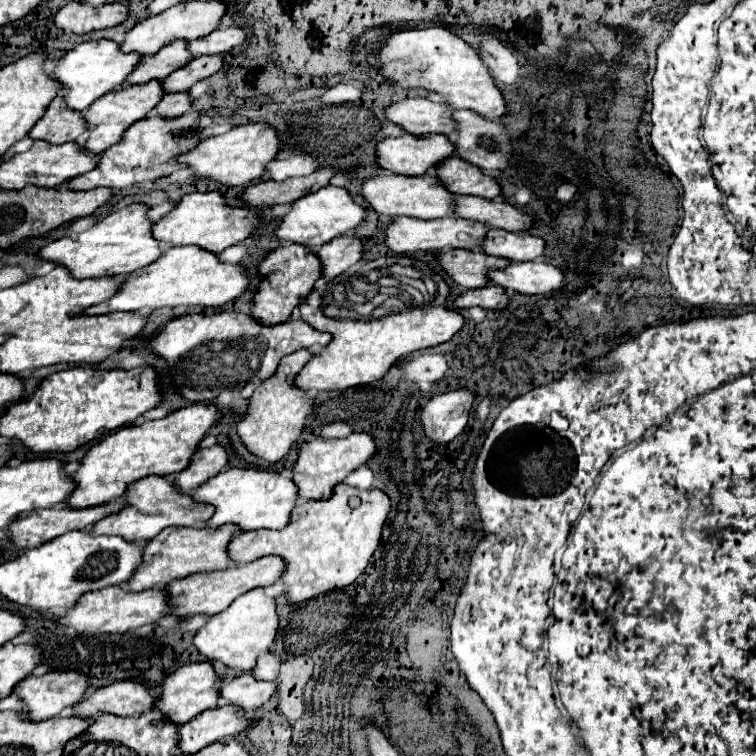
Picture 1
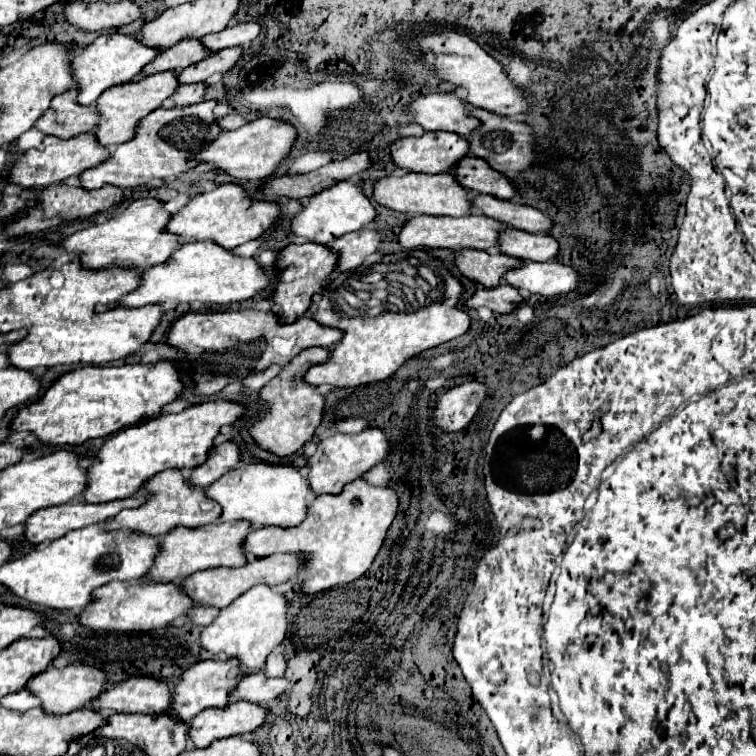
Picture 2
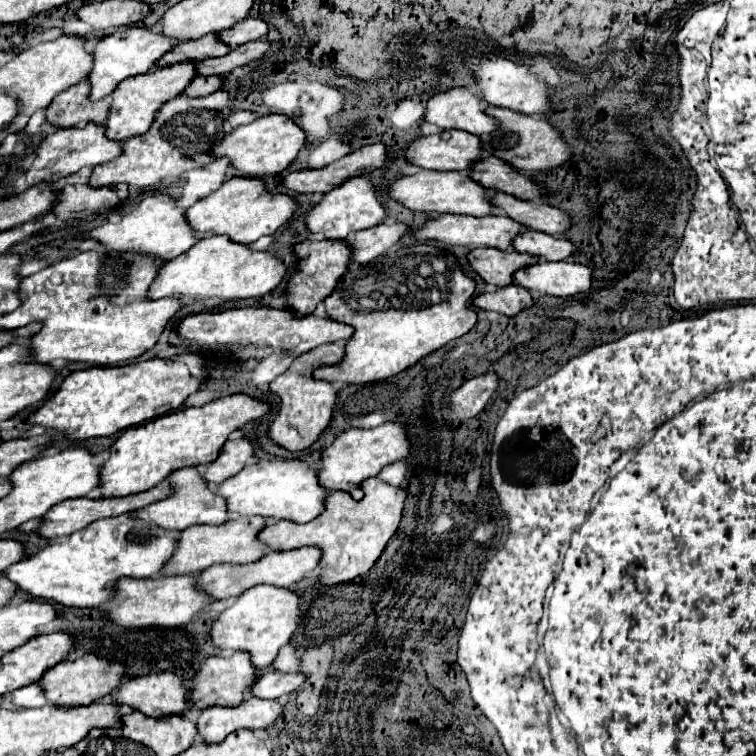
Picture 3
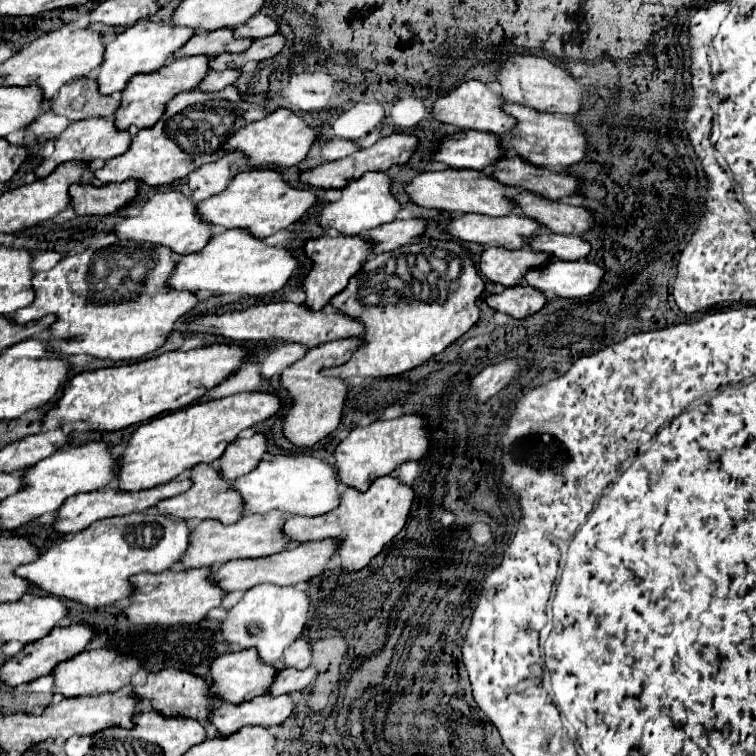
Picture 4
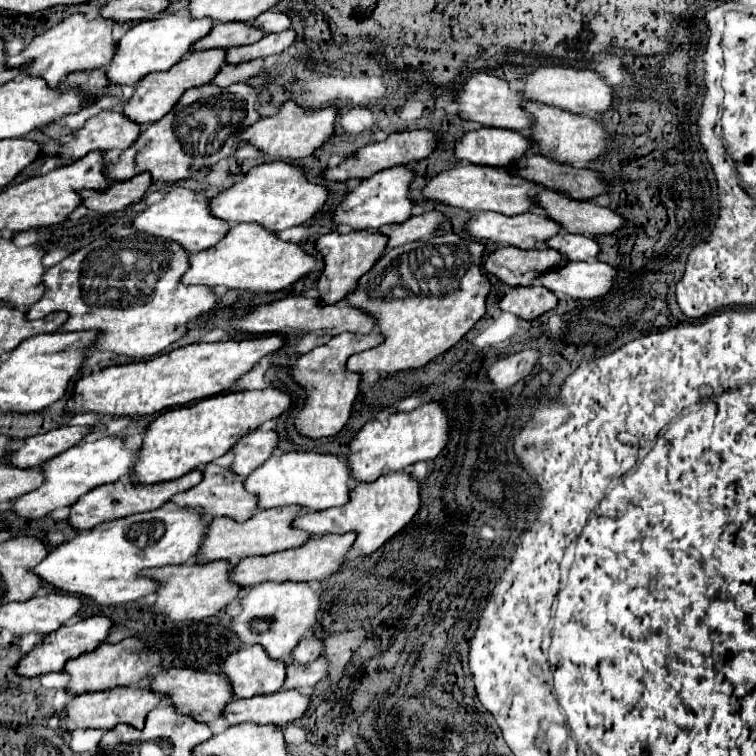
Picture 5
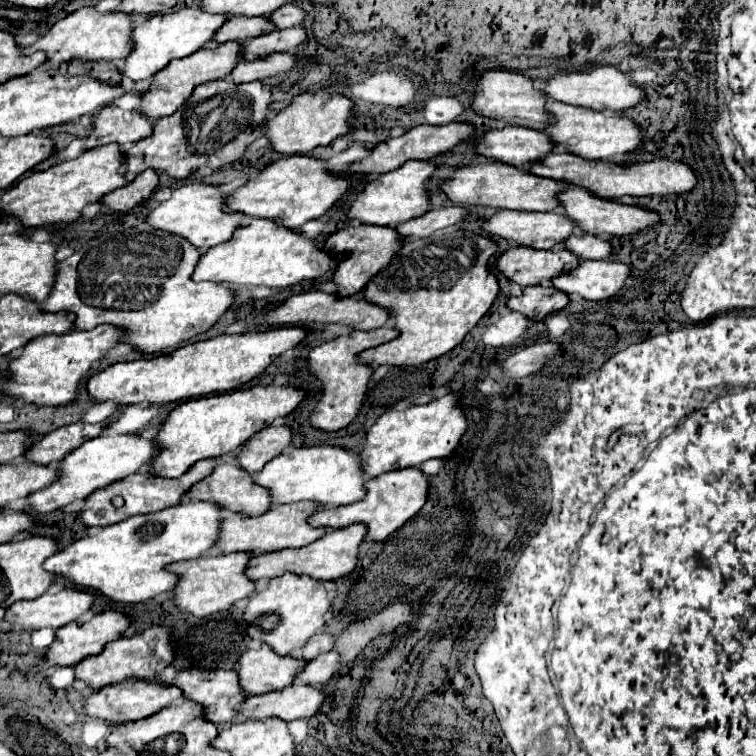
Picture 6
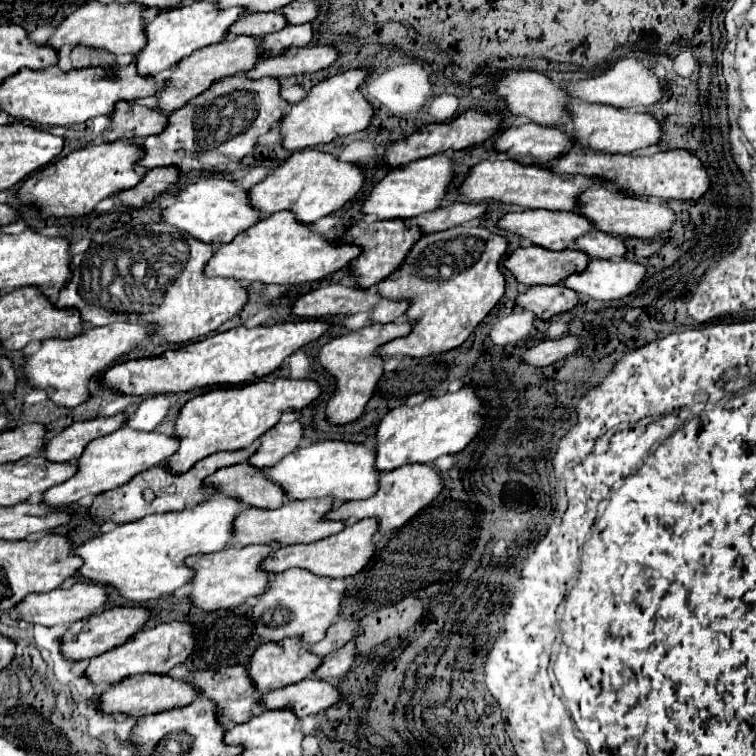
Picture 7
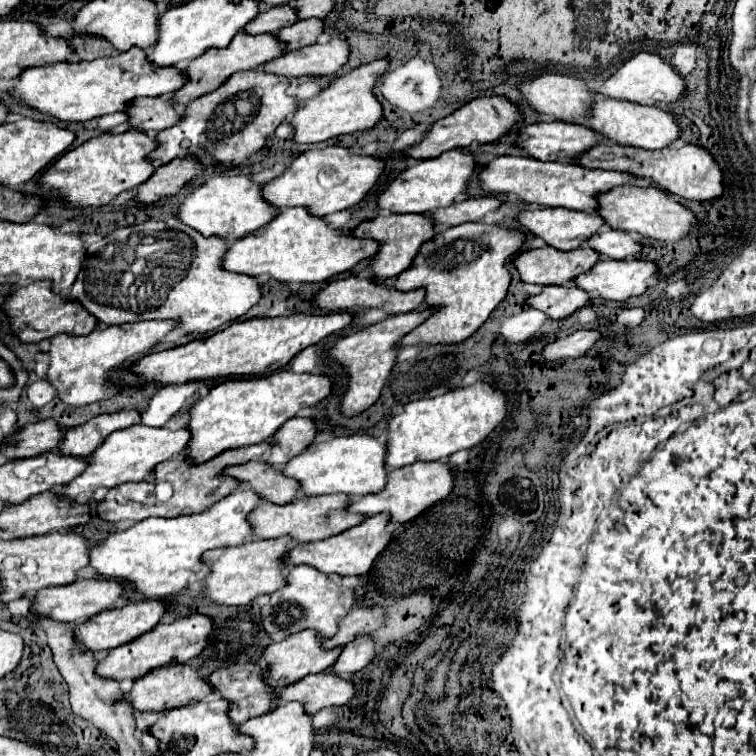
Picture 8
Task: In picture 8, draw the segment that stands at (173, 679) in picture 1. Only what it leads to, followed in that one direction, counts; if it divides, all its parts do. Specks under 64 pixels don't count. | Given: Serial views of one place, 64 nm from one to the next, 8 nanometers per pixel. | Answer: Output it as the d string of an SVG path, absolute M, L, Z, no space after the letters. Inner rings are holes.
M302 630L298 634L290 634L284 640L270 644L264 650L264 662L270 664L270 668L272 668L266 674L266 682L270 686L274 686L276 690L280 690L280 688L284 688L296 680L302 680L308 674L318 674L318 672L330 670L332 664L338 660L340 652L342 652L342 646L332 648L332 650L324 648L324 640L320 636L316 636L316 632L312 632L312 630Z

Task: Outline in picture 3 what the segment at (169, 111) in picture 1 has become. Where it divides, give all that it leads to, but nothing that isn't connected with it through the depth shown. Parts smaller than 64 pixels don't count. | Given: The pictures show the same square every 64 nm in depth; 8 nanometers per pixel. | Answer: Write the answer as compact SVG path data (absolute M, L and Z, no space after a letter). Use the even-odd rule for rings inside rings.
M198 76L186 90L184 96L208 96L212 92L216 92L218 88L222 88L224 84L224 76Z

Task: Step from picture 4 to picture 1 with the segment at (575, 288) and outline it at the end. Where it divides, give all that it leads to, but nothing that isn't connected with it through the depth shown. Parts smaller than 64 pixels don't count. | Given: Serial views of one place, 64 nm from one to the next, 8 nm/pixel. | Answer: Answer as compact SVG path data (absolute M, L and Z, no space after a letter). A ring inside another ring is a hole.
M520 262L490 272L494 284L522 294L550 294L566 286L566 272L546 262Z

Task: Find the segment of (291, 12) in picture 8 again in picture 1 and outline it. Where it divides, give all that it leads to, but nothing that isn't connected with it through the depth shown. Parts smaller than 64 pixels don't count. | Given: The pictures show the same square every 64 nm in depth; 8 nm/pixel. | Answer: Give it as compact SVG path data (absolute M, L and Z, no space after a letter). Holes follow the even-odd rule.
M174 40L172 44L164 46L160 52L146 56L128 76L128 82L142 84L152 78L170 76L176 68L182 68L190 60L194 60L194 56L188 56L188 40Z

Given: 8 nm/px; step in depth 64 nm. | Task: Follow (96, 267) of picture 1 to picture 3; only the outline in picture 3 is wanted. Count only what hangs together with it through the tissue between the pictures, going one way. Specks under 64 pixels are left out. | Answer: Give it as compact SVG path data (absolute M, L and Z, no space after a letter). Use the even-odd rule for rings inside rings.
M152 194L144 198L138 208L130 214L126 214L118 224L104 224L100 228L94 228L88 232L88 238L96 238L102 242L108 252L146 252L146 254L156 254L162 260L172 260L180 256L182 252L188 252L192 244L196 244L198 236L188 228L188 220L184 220L184 208L176 204L178 200L168 194Z

